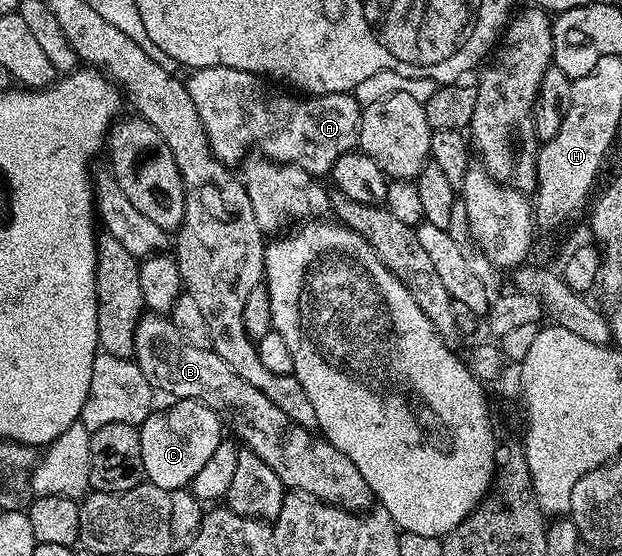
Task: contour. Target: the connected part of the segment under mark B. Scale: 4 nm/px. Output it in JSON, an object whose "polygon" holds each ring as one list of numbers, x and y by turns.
{"polygon":[[142,314,135,329,133,359,139,369,143,369,143,377,147,377,158,392,166,391,177,401,196,399,213,410,248,450,254,451,264,463,275,469,275,477,279,477,287,489,293,490,294,487,302,491,302,496,320,499,322,503,354,513,364,513,374,504,372,489,343,452,310,428,294,425,283,409,267,401,255,385,243,381,223,357,211,349,195,349,195,345,187,345,183,337,179,337,172,318]]}

